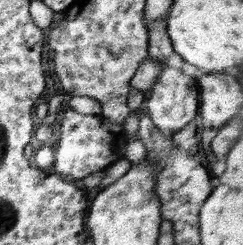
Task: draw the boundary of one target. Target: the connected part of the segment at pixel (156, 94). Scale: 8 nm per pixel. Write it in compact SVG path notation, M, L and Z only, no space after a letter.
M166 66L159 74L157 82L149 89L147 96L147 112L153 124L163 134L171 136L193 121L198 111L200 111L198 80L193 79L189 73L186 74L181 69Z

